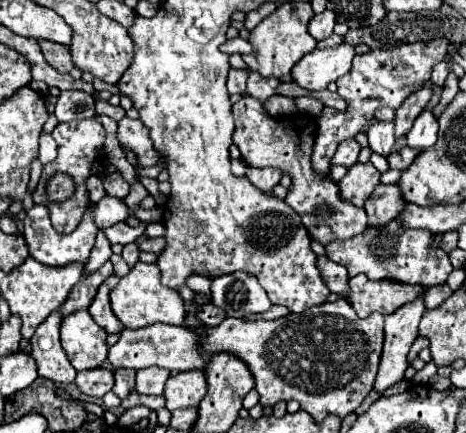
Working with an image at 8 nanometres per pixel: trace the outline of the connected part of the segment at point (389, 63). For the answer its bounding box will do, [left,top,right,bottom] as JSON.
[311,37,447,175]

